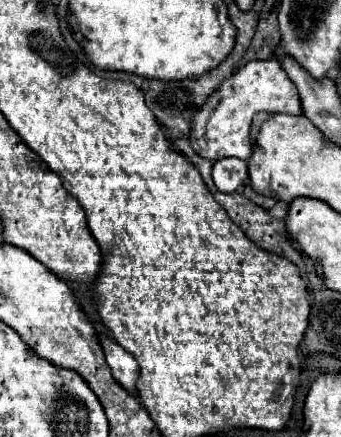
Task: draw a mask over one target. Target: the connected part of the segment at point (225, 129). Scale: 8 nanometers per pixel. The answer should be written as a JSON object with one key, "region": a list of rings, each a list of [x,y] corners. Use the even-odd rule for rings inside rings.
{"region":[[[277,59],[249,61],[237,73],[227,77],[205,101],[205,105],[193,115],[189,141],[199,157],[217,161],[223,157],[239,157],[249,161],[253,147],[249,143],[251,119],[259,111],[301,115],[299,93],[293,81],[287,77]]]}

